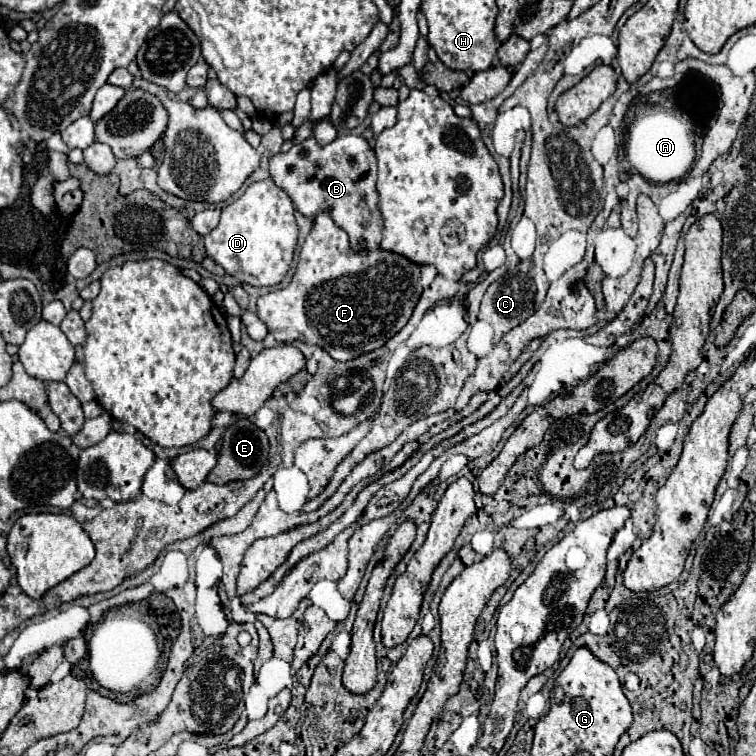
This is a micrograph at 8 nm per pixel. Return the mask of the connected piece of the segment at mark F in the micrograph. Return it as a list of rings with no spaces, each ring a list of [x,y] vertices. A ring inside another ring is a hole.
[[[328,213],[314,219],[312,231],[300,251],[296,273],[286,289],[270,291],[258,299],[258,317],[280,343],[306,341],[326,349],[336,361],[350,361],[362,353],[382,347],[392,339],[410,319],[418,297],[422,293],[420,267],[398,253],[382,249],[368,253],[354,253],[348,245],[348,235],[334,225]]]

